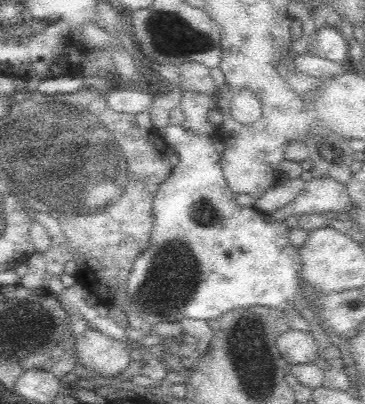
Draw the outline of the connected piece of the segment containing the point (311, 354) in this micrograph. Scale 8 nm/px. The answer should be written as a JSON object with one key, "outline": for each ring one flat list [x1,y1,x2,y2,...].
{"outline":[[304,327,300,331,292,328,284,331,277,339,276,348,289,365,312,363,318,357,316,339]]}

